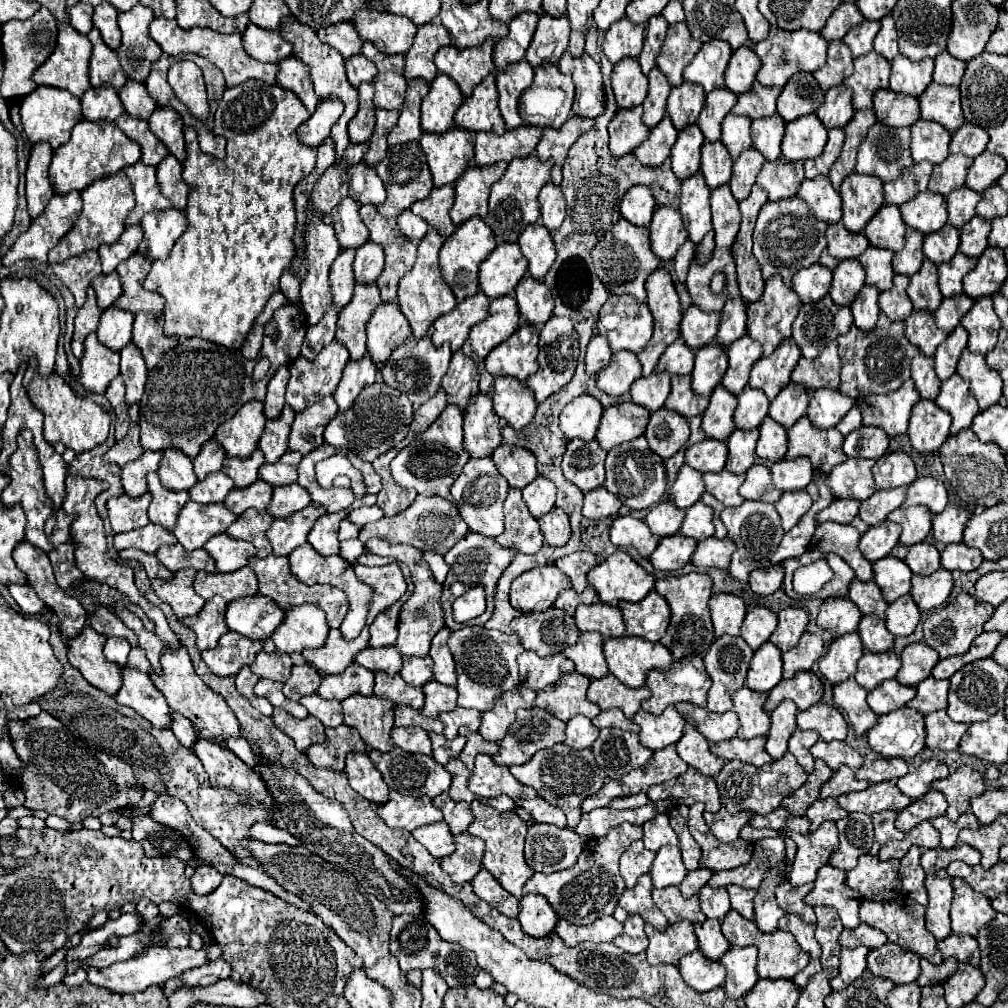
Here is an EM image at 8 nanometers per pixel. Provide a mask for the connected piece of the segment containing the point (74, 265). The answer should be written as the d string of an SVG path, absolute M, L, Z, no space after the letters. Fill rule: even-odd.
M96 250L84 252L80 256L76 256L74 260L70 258L68 262L54 264L52 270L66 284L66 288L72 292L72 296L76 300L76 308L80 308L84 304L86 290L88 290L90 282L98 274L102 274L102 270L100 270L100 258L98 258Z

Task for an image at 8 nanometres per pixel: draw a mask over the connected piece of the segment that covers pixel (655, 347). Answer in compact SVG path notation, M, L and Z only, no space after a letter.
M658 268L648 278L646 290L648 290L648 306L654 316L654 336L648 342L648 346L638 354L644 378L648 378L654 372L658 358L664 354L666 346L680 336L680 320L682 320L682 308L674 282L664 268Z

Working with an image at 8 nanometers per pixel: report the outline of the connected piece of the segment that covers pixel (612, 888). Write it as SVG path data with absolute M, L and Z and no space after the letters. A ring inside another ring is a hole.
M624 822L612 828L608 836L590 840L590 844L586 844L582 854L578 856L578 862L570 870L560 870L554 874L542 874L542 872L532 874L524 884L524 894L544 896L552 904L558 918L566 918L578 926L594 924L598 918L606 914L614 914L620 892L624 892L626 888L624 878L620 876L620 870L618 870L618 858L634 840L640 840L640 838L642 838L642 826Z

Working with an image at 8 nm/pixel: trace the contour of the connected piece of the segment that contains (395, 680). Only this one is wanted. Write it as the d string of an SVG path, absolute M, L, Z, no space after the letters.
M376 672L376 686L374 686L374 694L380 698L388 698L398 706L410 706L420 710L424 706L424 692L422 688L414 688L408 686L400 674L396 676L388 676L384 672Z

